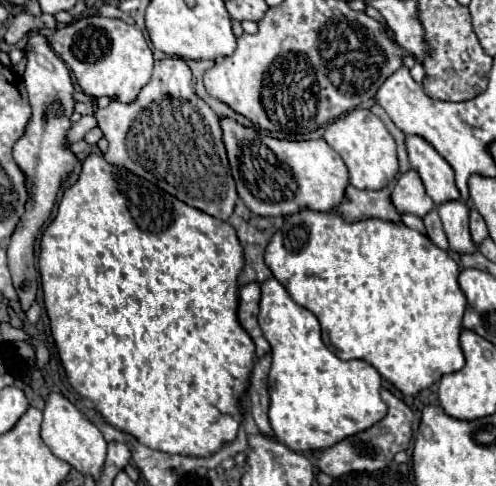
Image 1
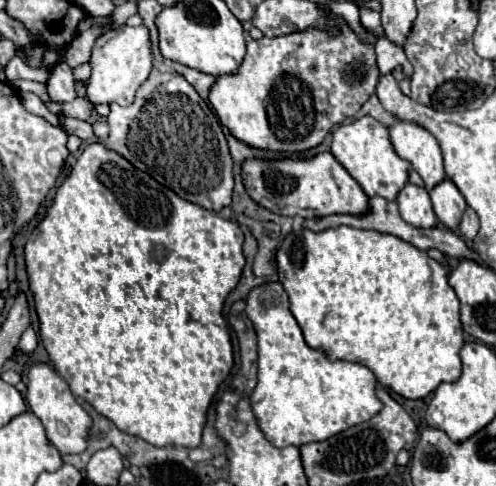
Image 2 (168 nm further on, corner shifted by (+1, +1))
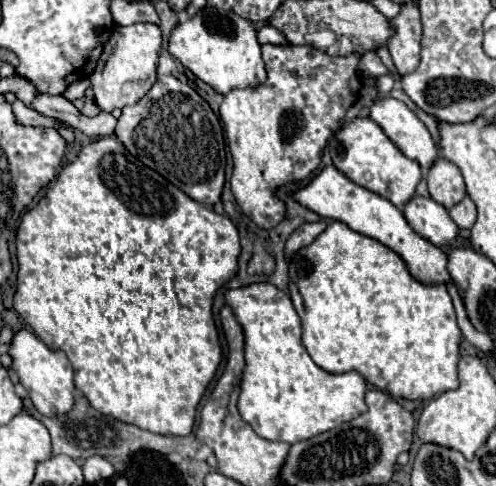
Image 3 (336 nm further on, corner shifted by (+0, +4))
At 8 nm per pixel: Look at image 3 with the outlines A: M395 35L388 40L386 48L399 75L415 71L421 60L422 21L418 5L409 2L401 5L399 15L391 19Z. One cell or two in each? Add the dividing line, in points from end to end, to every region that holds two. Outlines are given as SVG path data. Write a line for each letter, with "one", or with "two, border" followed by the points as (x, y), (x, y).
A: one

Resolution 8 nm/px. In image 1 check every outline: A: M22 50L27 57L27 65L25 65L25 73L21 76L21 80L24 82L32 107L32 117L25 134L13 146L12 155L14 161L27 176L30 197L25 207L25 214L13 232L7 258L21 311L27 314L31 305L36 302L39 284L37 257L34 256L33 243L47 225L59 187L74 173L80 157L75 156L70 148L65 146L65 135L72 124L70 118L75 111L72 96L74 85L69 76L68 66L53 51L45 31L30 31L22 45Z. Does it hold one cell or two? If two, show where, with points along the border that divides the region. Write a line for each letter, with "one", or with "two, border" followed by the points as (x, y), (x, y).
A: one

